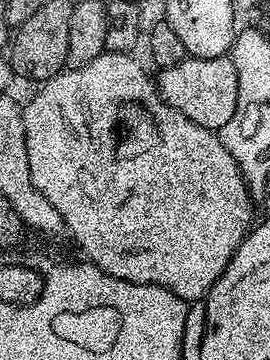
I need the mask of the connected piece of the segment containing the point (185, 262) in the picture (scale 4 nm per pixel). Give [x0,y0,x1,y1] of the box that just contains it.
[21,52,253,302]

